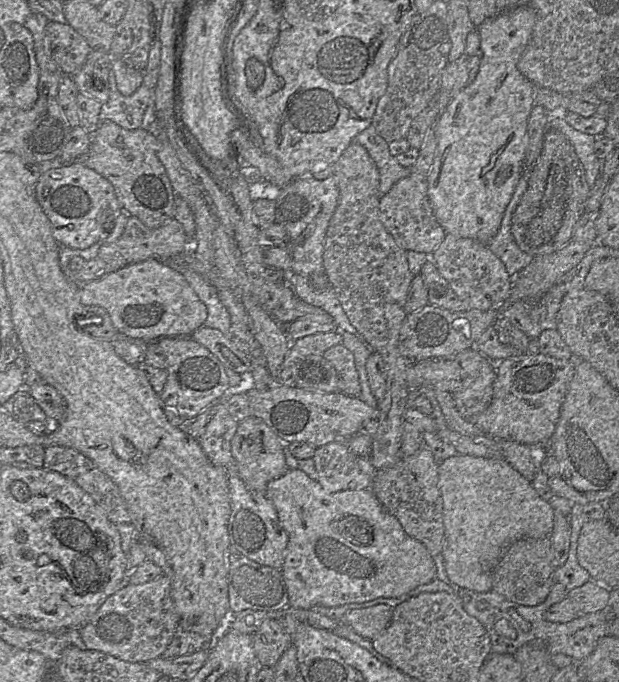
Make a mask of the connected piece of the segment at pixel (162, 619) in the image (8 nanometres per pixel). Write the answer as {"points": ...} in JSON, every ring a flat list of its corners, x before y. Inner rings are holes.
{"points":[[166,575,143,583,126,583,106,598,92,618,80,629,86,649,103,652,128,662,146,662,161,657,171,642,180,617]]}

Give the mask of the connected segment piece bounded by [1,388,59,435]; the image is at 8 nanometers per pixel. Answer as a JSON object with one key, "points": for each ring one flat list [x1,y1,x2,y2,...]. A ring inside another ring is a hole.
{"points":[[27,388,20,389,1,408,10,414,16,421,27,424,29,421,44,422,48,429,45,434,51,434,59,425,59,421,48,418,40,406,35,402]]}

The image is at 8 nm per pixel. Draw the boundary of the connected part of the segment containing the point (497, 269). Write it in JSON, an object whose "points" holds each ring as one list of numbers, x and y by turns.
{"points":[[446,234,443,242,432,253,432,261,441,276,464,302,467,310,481,311,504,309,513,284,503,262,487,247,476,239,459,238]]}

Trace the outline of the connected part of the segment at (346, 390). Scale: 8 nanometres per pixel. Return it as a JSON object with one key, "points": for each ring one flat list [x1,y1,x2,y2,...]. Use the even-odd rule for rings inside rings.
{"points":[[339,343,326,350,322,356,336,370,339,392,352,397,360,397,361,386,353,353]]}

